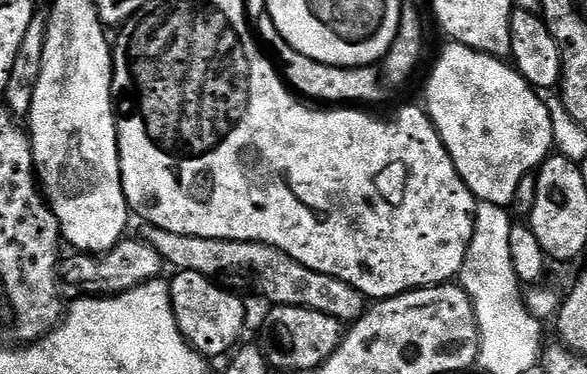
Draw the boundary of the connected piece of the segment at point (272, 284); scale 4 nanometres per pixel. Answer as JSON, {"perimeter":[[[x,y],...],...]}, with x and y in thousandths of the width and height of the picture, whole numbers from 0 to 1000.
{"perimeter":[[[249,602],[239,623],[240,642],[250,644],[271,676],[291,722],[312,730],[334,725],[359,746],[376,743],[376,730],[428,730],[440,773],[460,802],[462,818],[496,816],[545,832],[566,842],[574,858],[601,864],[624,834],[625,797],[617,791],[593,757],[545,725],[504,703],[497,682],[484,682],[470,660],[421,644],[383,644],[382,639],[334,639],[327,628],[293,628],[293,618],[267,612],[264,602]]]}

